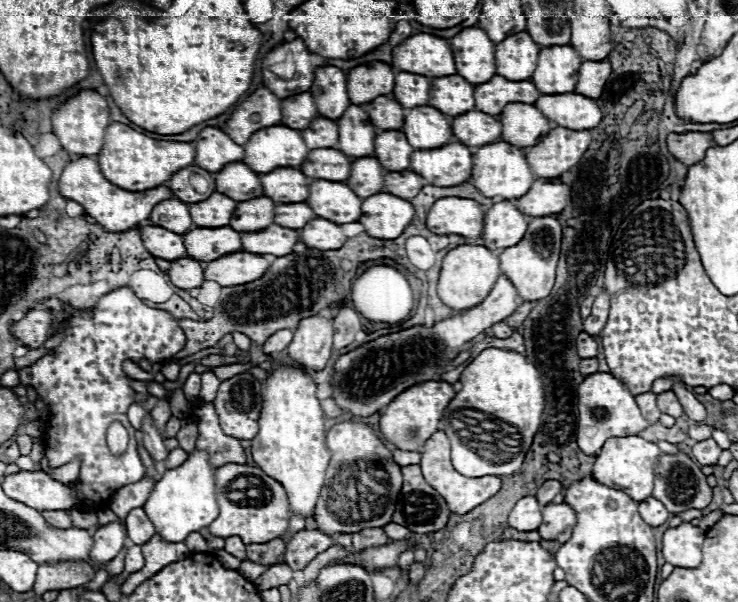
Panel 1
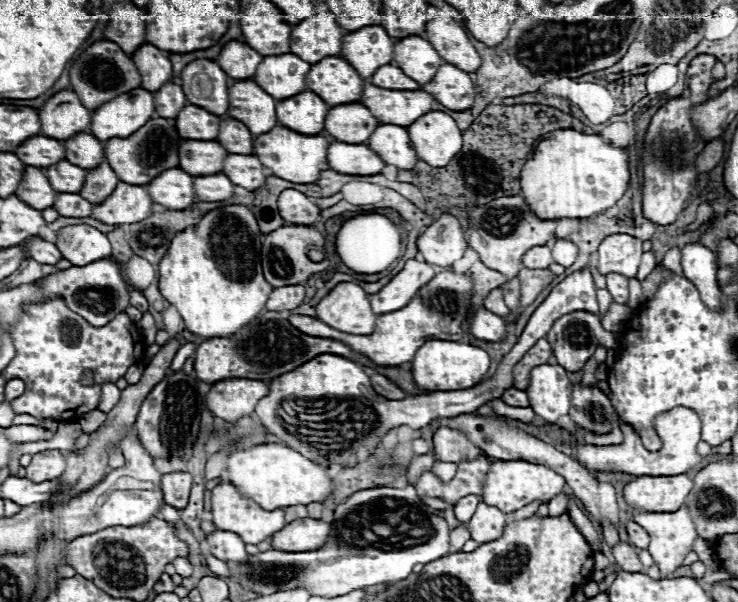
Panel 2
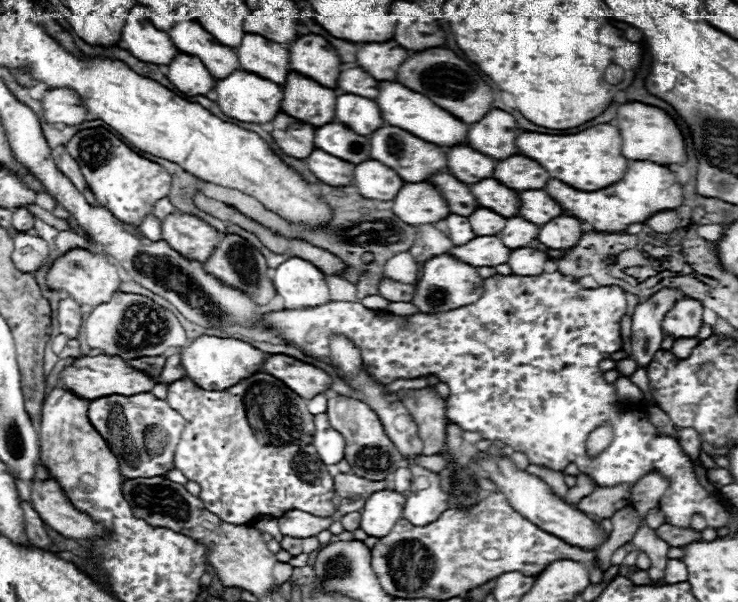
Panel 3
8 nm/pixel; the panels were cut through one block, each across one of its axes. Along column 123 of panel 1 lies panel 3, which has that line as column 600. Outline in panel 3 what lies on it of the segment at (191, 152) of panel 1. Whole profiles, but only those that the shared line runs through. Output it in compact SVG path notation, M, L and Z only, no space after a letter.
M596 124L576 134L538 134L538 132L522 132L516 136L516 148L522 156L538 162L550 178L556 178L576 190L600 190L618 182L628 166L628 160L620 154L620 134L612 124Z

